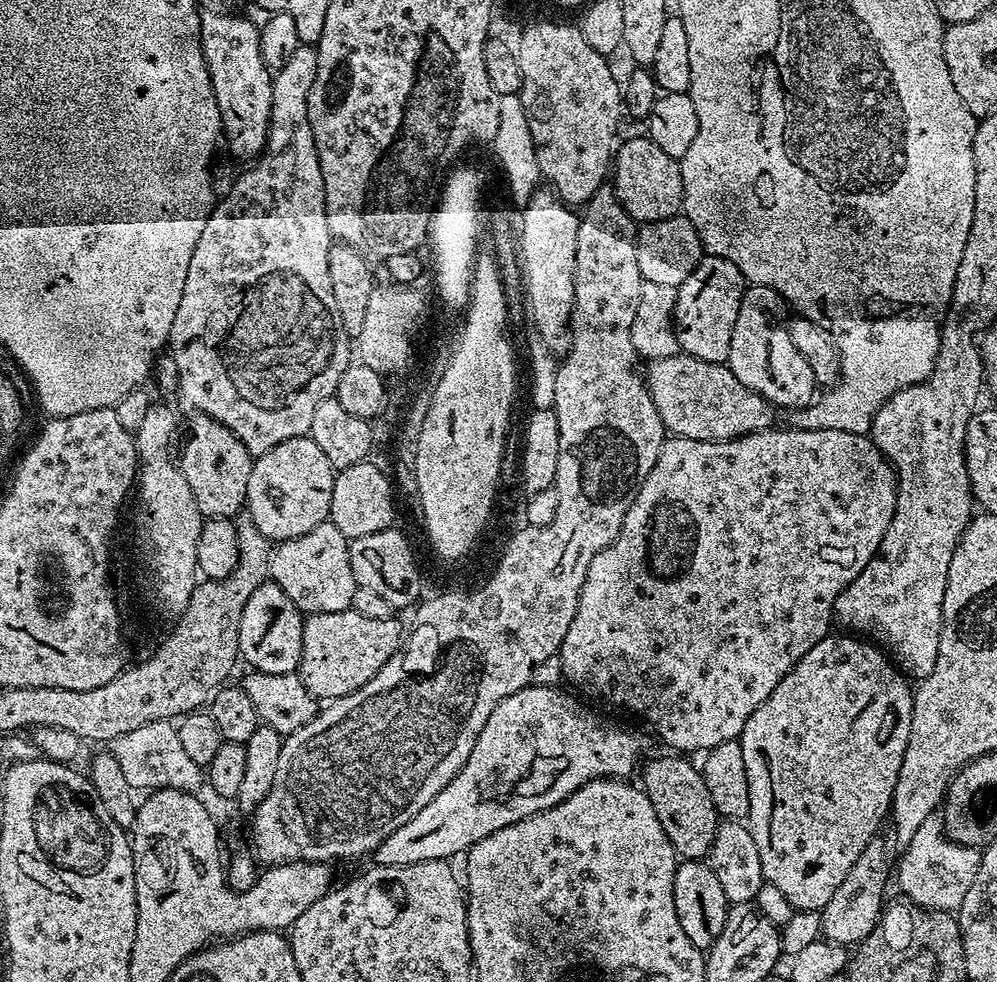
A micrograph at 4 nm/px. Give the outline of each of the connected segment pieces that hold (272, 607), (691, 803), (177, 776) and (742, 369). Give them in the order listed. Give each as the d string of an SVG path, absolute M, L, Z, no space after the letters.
M271 582L258 586L258 590L254 590L254 594L250 594L250 599L246 601L246 606L242 609L242 622L238 626L238 646L243 663L245 660L249 669L266 674L296 672L302 658L302 630L305 619L305 613L298 606L294 606L290 598L286 598L286 590L282 590L282 586Z
M680 754L664 755L668 756L656 756L645 766L643 790L650 798L654 814L658 814L658 822L662 822L662 830L666 830L666 838L670 838L670 846L674 846L677 857L704 860L709 855L718 825L714 798L710 798L710 790L706 790L703 771L688 761L691 759Z
M169 720L144 723L136 730L119 735L108 742L108 751L119 763L126 781L134 792L156 791L160 788L180 789L195 793L203 785L201 765L191 761L178 739L175 725Z
M748 284L740 299L738 318L730 334L730 354L726 363L734 378L738 378L746 390L754 390L754 394L777 409L799 410L812 403L818 385L809 363L798 352L788 333L789 321L784 318L784 311L784 300L773 288Z

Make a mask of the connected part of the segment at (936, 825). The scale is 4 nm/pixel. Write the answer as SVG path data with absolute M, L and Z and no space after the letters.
M933 814L918 826L914 838L899 853L900 865L895 865L894 880L900 883L911 903L920 908L942 910L955 913L962 906L962 898L966 898L966 890L974 882L974 874L978 874L981 849L971 848L965 844L956 844L944 835L944 826L939 815Z

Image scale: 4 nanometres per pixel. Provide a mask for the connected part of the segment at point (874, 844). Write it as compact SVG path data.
M871 840L866 850L862 850L858 862L850 866L850 874L842 878L842 886L834 890L834 898L830 898L830 902L826 902L826 906L820 909L820 934L823 939L835 944L855 946L876 929L876 923L880 921L882 909L886 904L884 887L887 886L888 880L890 884L888 848L882 840Z

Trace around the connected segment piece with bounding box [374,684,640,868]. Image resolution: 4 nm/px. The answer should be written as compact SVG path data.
M532 684L527 688L518 690L514 694L510 694L506 698L502 698L502 702L498 702L498 706L494 706L494 710L490 714L490 718L486 718L486 726L482 726L482 730L478 734L478 738L474 742L474 750L470 750L470 758L464 760L462 770L458 770L458 774L449 782L438 794L434 794L434 798L430 798L430 802L426 802L426 806L422 806L422 810L418 810L418 814L414 814L414 818L410 818L410 822L406 822L402 826L398 826L398 830L394 830L386 839L375 848L374 858L377 865L385 868L397 868L398 866L406 866L407 864L417 864L418 862L426 862L427 860L448 860L459 854L467 853L468 849L473 848L478 842L482 842L490 834L494 834L498 830L502 830L506 826L510 826L519 820L525 820L528 816L533 816L539 812L544 812L547 808L553 808L558 802L562 802L567 796L572 794L574 790L581 788L587 780L597 778L628 778L631 772L636 768L636 759L640 756L640 744L627 732L624 728L619 728L616 724L611 724L608 720L603 720L600 716L595 716L589 705L583 699L577 698L571 691L563 692L563 687L548 687L546 685Z

